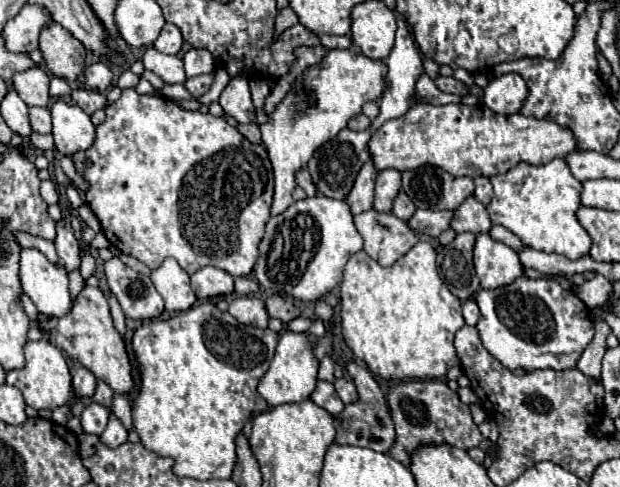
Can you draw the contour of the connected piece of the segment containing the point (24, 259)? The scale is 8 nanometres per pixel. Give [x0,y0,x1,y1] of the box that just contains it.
[20,248,72,318]

